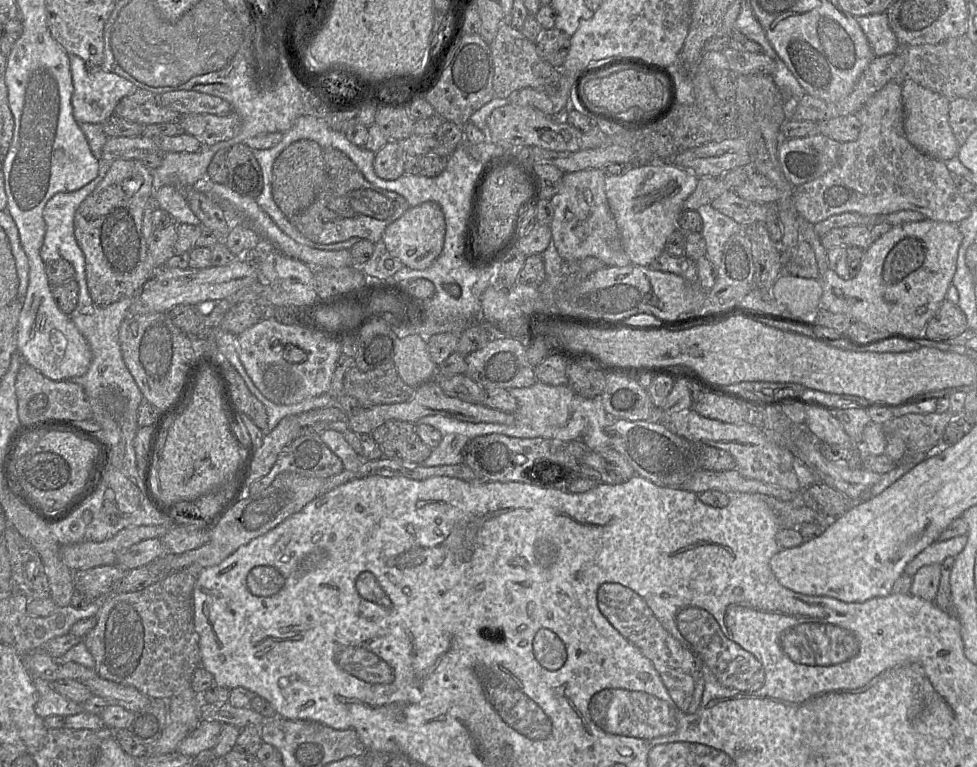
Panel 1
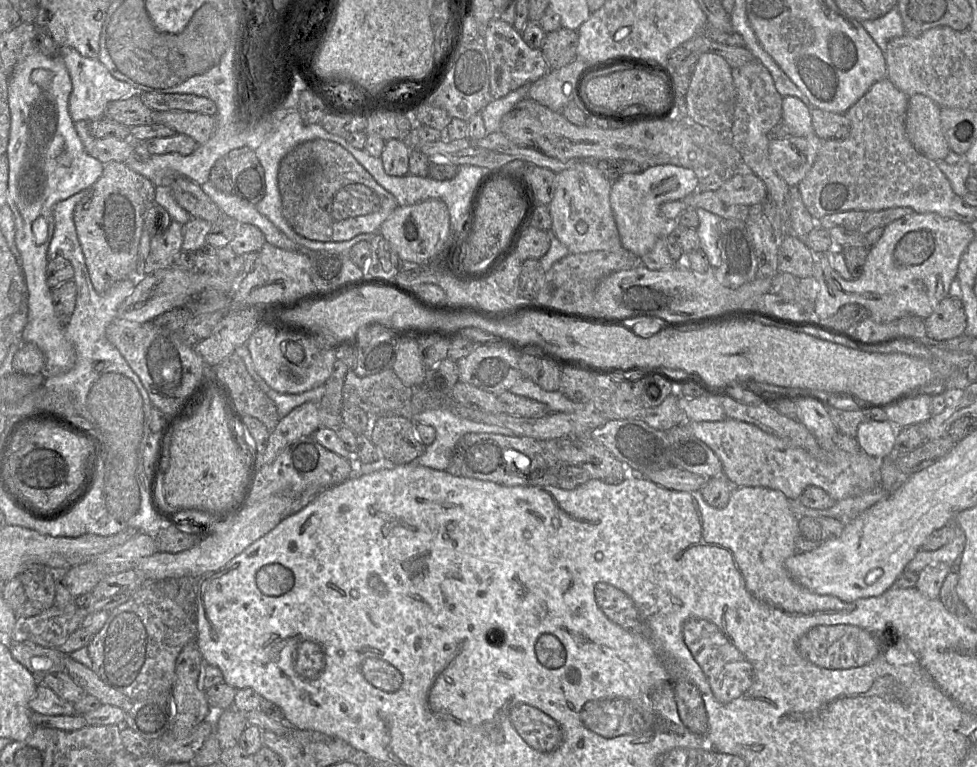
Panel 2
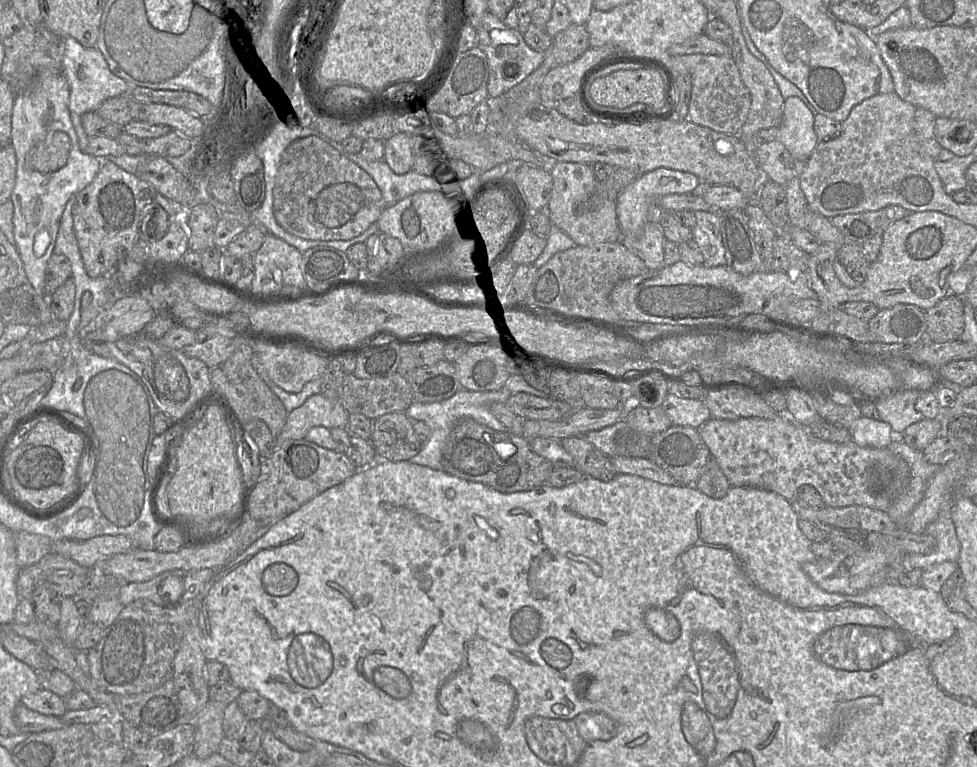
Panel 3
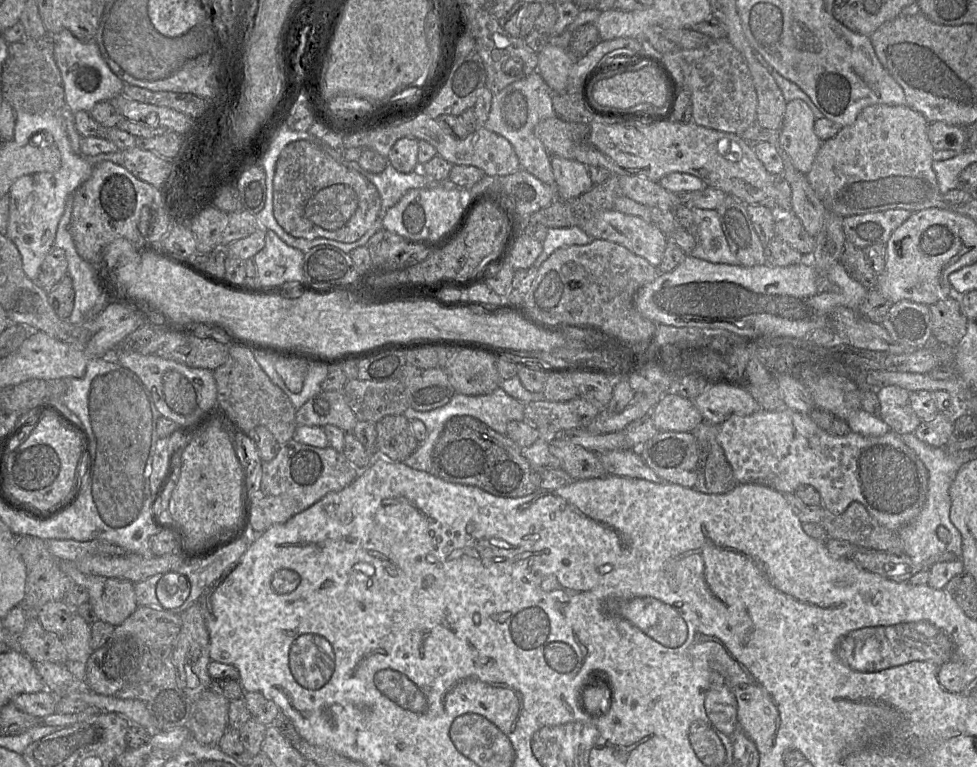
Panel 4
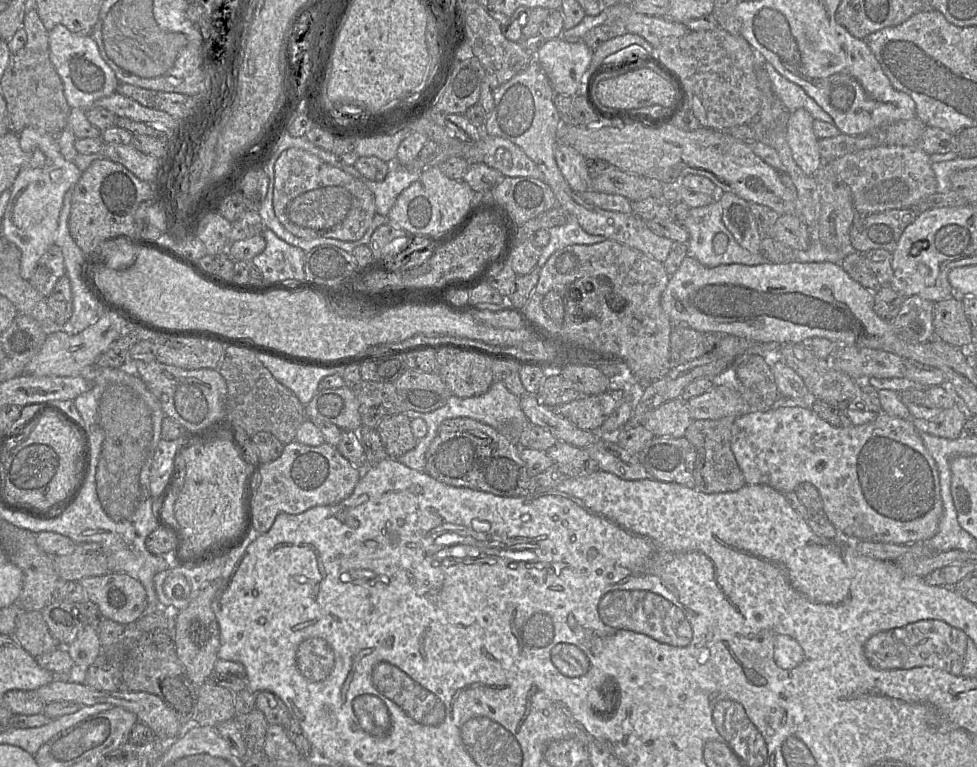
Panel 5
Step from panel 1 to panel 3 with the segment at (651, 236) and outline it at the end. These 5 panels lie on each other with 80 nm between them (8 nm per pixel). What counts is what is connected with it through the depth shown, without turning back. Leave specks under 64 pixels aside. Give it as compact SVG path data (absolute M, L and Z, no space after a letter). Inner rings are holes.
M658 168L639 176L629 184L616 199L616 215L623 238L638 237L647 223L647 214L656 200L668 194L690 194L698 186L700 180L689 172L668 168Z

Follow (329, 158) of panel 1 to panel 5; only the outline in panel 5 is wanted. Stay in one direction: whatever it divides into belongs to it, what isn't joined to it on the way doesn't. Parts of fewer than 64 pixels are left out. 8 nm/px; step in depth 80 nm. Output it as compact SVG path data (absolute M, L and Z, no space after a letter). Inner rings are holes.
M299 148L285 150L275 162L273 208L285 229L306 240L360 240L376 214L374 194L361 181Z

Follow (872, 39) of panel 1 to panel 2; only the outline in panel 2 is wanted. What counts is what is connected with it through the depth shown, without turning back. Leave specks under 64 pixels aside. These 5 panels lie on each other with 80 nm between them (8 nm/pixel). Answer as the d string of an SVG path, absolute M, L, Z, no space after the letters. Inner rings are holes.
M897 8L877 19L862 21L861 24L883 52L891 39L905 34L903 20Z

